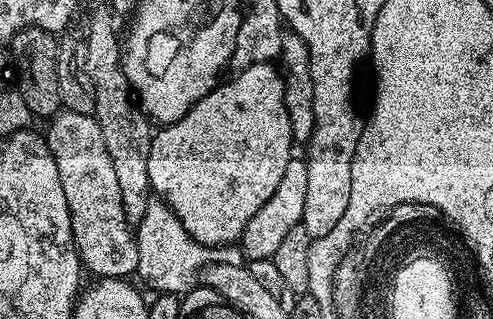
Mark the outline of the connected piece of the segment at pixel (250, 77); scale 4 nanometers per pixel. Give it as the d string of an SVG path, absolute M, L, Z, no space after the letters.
M263 61L239 70L229 85L217 84L194 107L174 123L157 128L150 143L148 174L152 193L172 208L188 234L205 247L233 245L239 242L246 225L266 203L282 175L286 163L294 159L290 118L283 102L284 80L281 70L272 61Z

